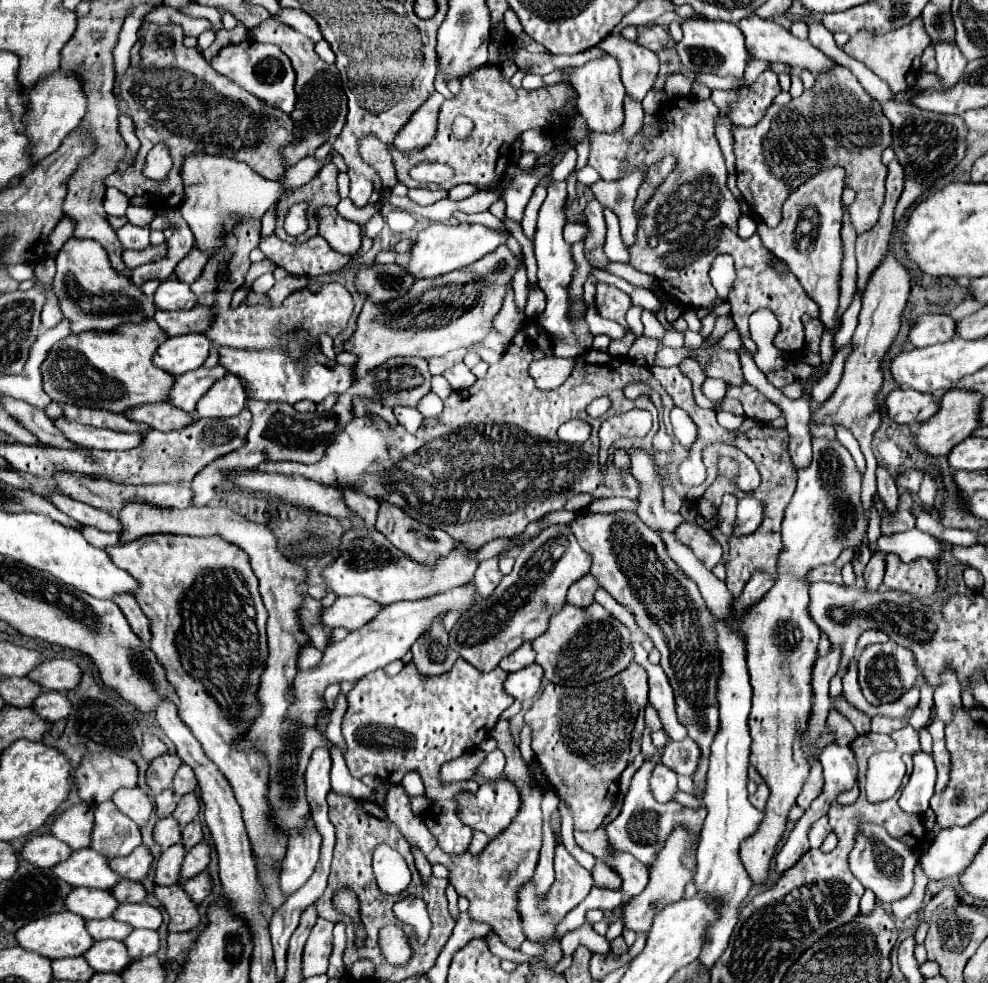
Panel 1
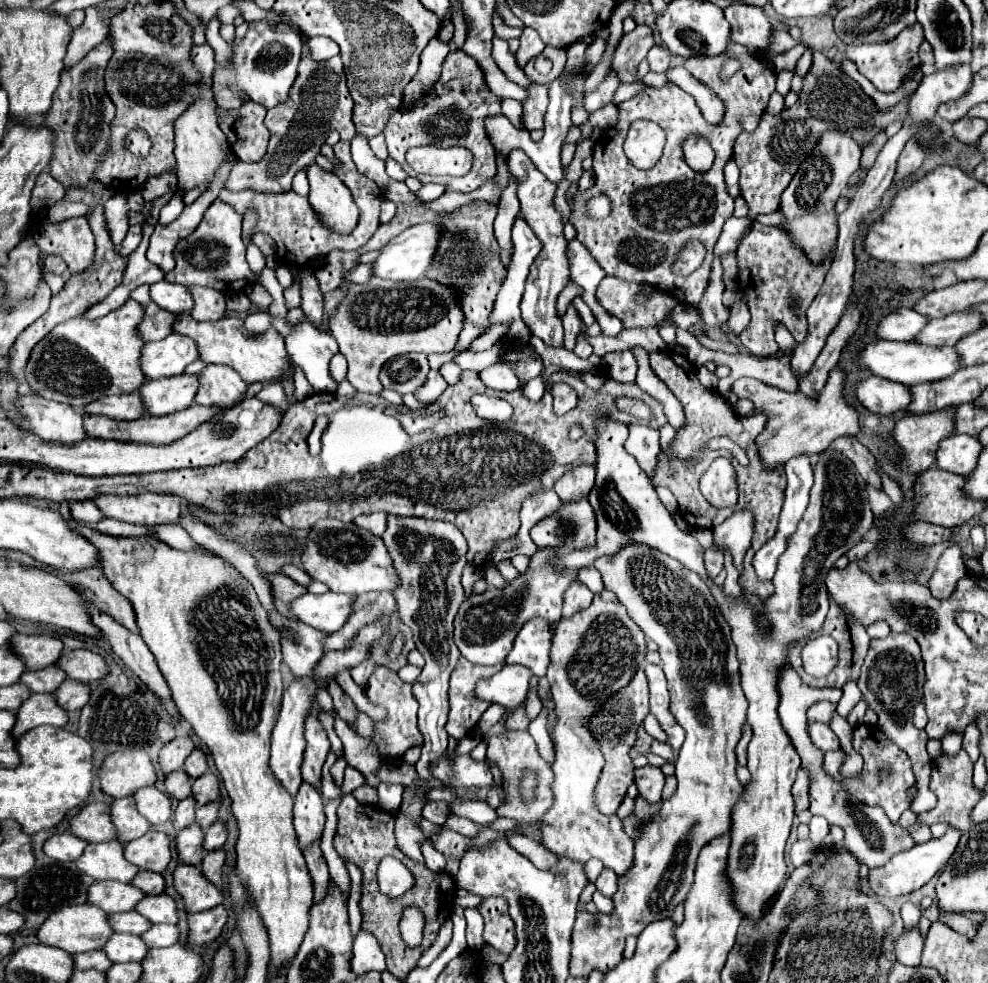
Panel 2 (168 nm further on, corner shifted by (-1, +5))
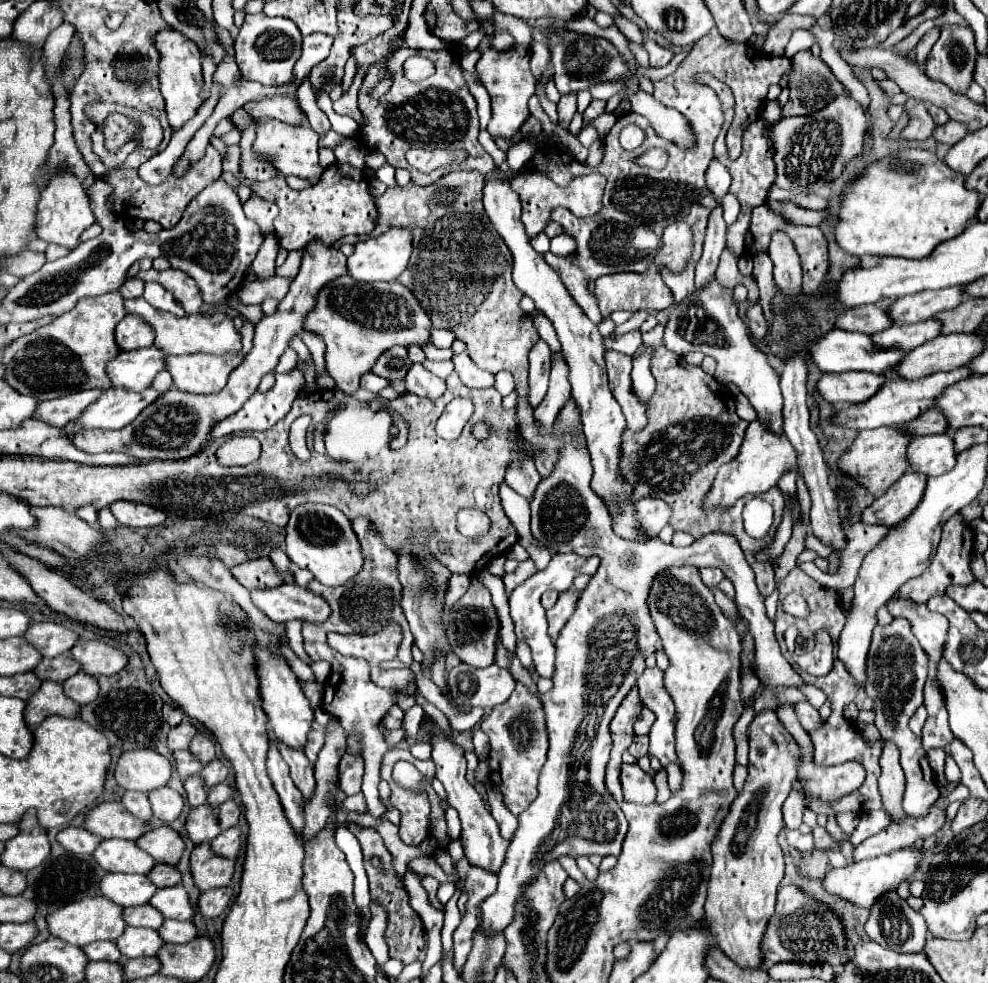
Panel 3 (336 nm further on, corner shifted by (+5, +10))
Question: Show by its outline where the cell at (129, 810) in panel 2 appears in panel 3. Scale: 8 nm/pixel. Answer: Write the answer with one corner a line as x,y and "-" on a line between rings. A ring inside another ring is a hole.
126,791
120,801
122,801
122,805
126,807
126,811
132,813
134,817
138,817
138,819
142,819
142,821
146,821
146,823
152,819
152,811
150,811
150,803
148,803
146,793

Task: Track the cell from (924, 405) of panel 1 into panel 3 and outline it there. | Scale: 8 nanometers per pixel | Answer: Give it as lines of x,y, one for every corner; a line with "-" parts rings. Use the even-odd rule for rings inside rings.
826,373
818,383
816,391
828,403
862,403
868,401
886,383
886,377
874,373

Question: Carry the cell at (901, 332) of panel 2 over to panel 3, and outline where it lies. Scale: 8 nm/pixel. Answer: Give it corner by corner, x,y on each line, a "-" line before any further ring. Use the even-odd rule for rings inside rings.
862,305
862,307
848,309
844,315
838,315
836,327
846,329
846,331
876,335
894,325
892,319
886,315
888,313
884,309
880,309
878,305

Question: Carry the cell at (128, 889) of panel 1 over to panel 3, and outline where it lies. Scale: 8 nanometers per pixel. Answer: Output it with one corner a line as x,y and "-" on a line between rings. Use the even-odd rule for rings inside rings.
154,865
146,875
156,887
174,887
180,883
180,873
172,865

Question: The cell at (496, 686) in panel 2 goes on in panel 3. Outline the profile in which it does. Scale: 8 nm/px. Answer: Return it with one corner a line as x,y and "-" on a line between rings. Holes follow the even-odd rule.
460,663
450,671
448,685
458,705
492,709
512,695
516,679
508,669
498,665
476,669
466,663

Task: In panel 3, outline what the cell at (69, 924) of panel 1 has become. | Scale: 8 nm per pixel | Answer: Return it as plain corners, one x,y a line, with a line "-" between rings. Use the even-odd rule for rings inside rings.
86,897
70,905
64,905
62,909
50,913
50,917
46,917
46,923
50,935
76,947
88,945
92,941
116,941
118,935
122,935
122,929
126,927
126,923
122,921
122,907
114,905
106,897

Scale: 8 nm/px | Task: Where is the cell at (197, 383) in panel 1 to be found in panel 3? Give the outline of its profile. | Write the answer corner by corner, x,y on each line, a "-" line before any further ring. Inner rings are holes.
112,387
102,393
86,413
76,421
76,425
68,425
66,433
74,435
80,429
122,429
128,423
132,423
148,405
152,405
158,397
164,393
156,389
144,389
144,391
130,391
130,389
120,389

